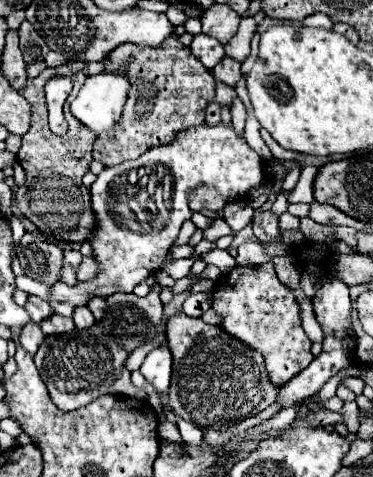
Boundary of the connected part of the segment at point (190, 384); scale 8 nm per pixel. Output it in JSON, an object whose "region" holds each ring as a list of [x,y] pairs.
{"region":[[[183,311],[175,313],[167,321],[167,343],[173,353],[173,377],[169,387],[169,405],[175,415],[197,425],[201,431],[209,429],[229,429],[247,417],[253,417],[273,405],[279,397],[279,387],[275,387],[265,371],[265,361],[259,351],[245,345],[243,341],[231,337],[227,331],[215,325],[207,325],[203,319],[187,317]]]}

